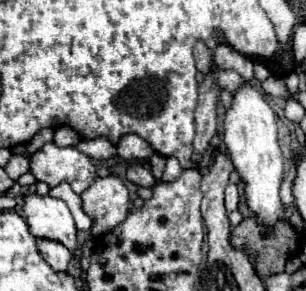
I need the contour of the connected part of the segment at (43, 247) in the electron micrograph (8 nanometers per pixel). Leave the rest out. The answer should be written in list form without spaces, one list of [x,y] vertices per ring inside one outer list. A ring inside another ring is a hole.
[[[40,238],[36,242],[38,242],[40,254],[44,256],[44,260],[48,264],[52,264],[52,268],[56,268],[56,272],[62,272],[68,268],[72,252],[64,244],[60,244],[56,240],[48,240],[48,238]]]

